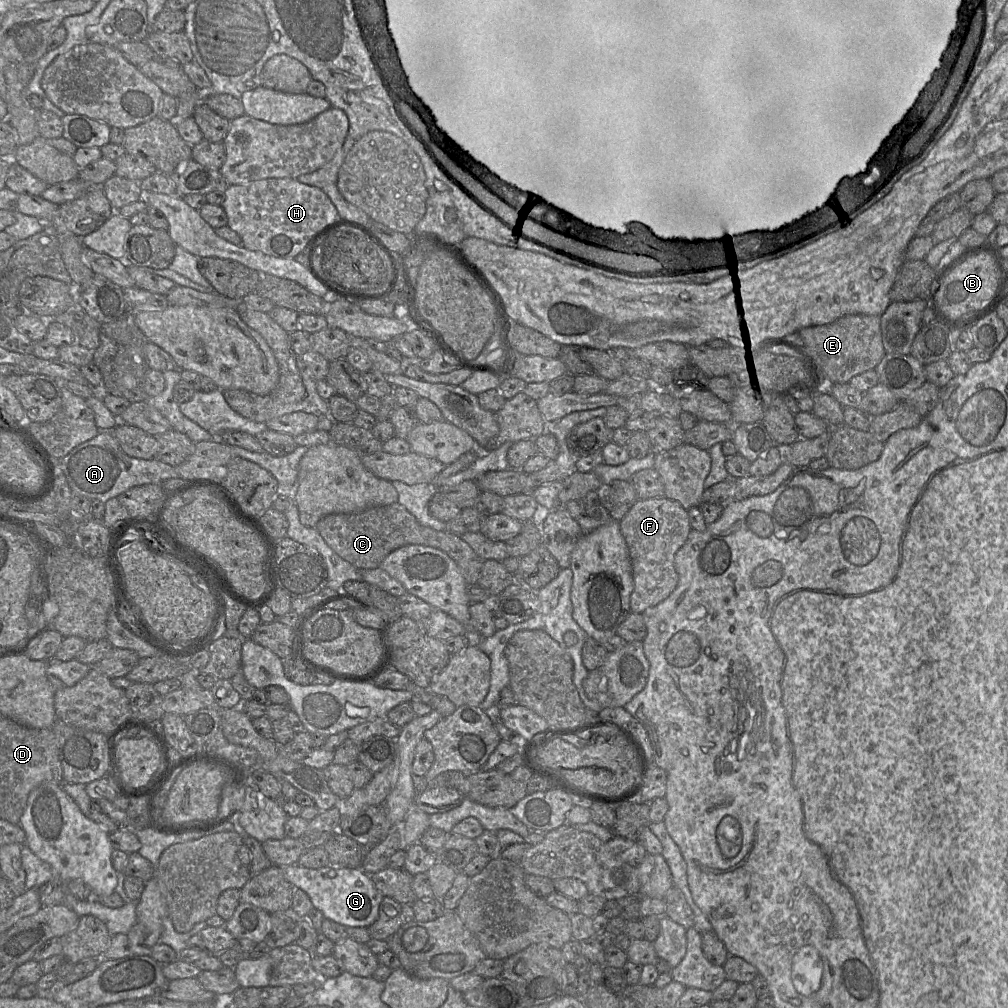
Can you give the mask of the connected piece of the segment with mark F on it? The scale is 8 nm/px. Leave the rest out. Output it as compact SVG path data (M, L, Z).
M665 496L637 500L619 520L619 525L629 549L633 570L634 589L630 596L630 610L643 613L665 600L678 584L675 554L685 544L692 530L688 510Z

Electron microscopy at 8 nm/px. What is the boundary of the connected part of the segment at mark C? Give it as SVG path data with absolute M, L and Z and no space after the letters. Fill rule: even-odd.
M398 502L359 513L328 514L322 517L315 527L336 554L358 569L380 567L389 553L409 544L430 546L447 553L460 568L467 584L478 582L484 562L460 535L420 524L415 516Z

